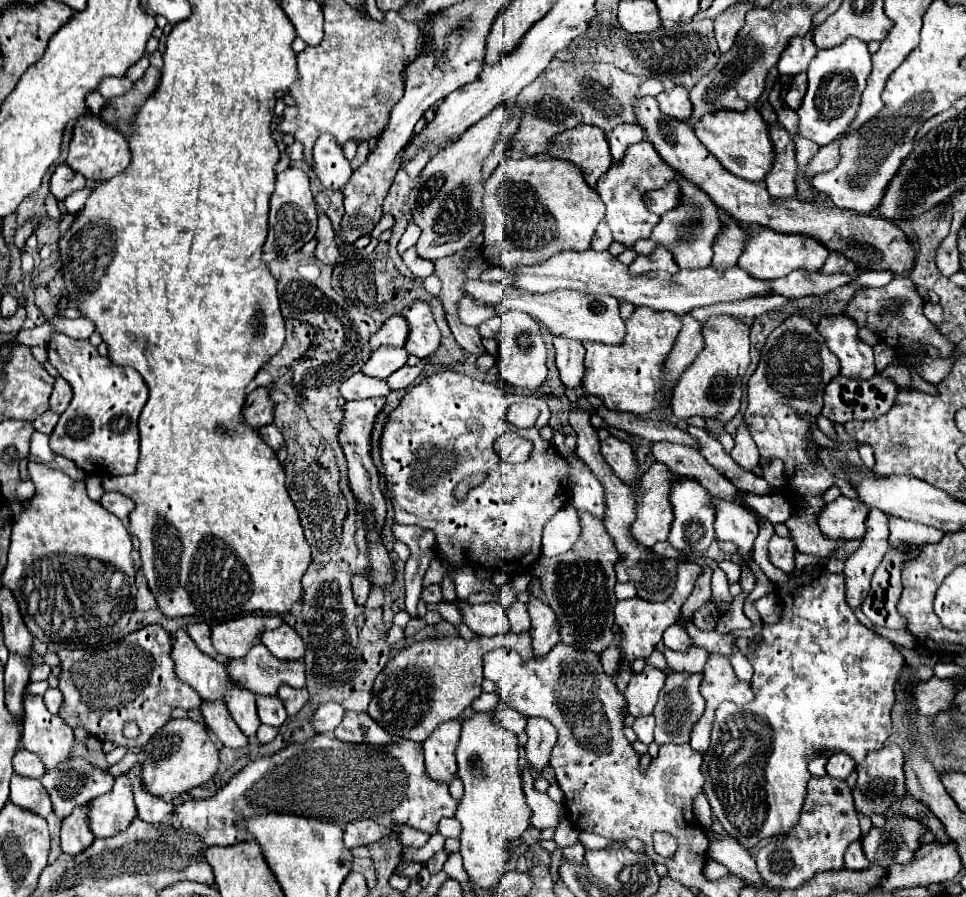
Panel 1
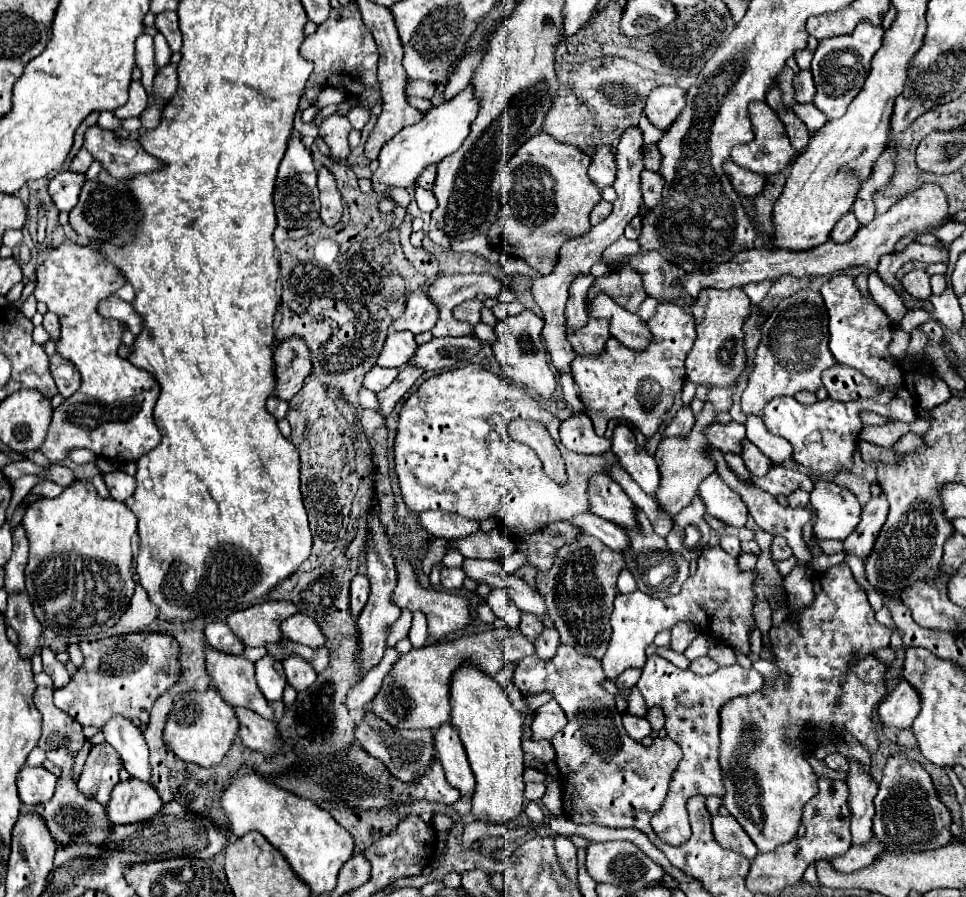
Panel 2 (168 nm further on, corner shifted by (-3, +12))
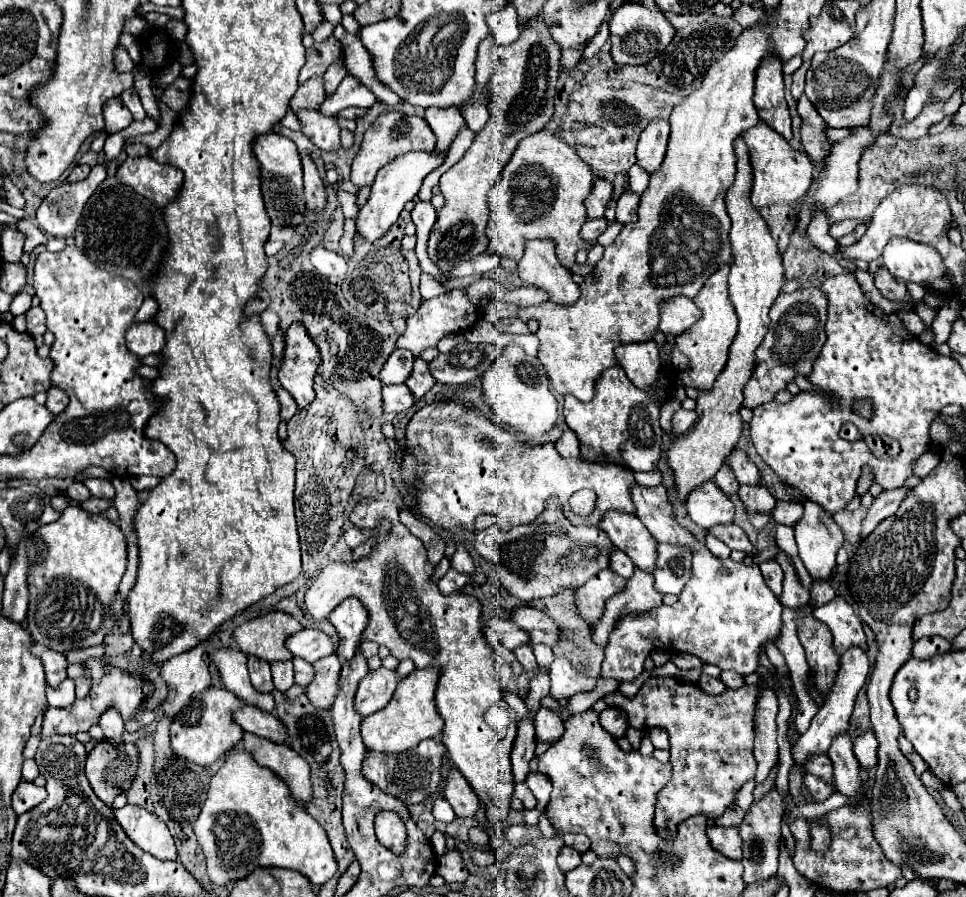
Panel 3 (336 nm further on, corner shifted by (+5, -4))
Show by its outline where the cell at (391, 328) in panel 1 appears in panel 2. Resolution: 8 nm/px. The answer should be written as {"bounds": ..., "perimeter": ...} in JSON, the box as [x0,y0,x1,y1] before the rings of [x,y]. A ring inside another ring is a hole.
{"bounds":[394,290,438,334],"perimeter":[[[416,290],[414,294],[410,294],[406,312],[402,318],[398,318],[394,322],[394,328],[420,334],[420,332],[432,330],[436,320],[438,320],[436,304],[432,304],[432,300],[428,300],[428,294],[424,294],[424,290]]]}

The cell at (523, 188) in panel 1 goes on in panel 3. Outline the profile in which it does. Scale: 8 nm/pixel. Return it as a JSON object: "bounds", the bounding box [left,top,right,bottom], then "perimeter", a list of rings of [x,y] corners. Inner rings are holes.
{"bounds":[486,130,594,268],"perimeter":[[[542,130],[524,138],[488,196],[492,216],[486,232],[492,254],[518,262],[528,240],[552,240],[560,264],[572,268],[578,250],[592,250],[592,244],[580,238],[580,228],[588,220],[584,198],[592,190],[592,182],[594,174],[588,164],[554,134]]]}

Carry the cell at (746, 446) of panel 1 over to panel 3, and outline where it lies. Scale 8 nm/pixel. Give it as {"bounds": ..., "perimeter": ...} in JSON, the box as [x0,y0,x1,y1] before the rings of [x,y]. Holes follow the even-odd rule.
{"bounds":[740,486,776,512],"perimeter":[[[740,486],[740,500],[752,512],[770,512],[776,504],[776,498],[764,486]]]}

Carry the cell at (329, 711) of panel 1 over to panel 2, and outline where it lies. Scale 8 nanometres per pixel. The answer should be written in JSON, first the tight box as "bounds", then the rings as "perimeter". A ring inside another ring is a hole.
{"bounds":[348,648,398,710],"perimeter":[[[388,648],[384,652],[384,658],[364,674],[364,678],[348,692],[348,708],[356,710],[356,708],[364,708],[368,702],[374,700],[374,696],[380,692],[382,688],[382,680],[384,676],[388,676],[388,672],[392,670],[392,664],[396,664],[398,654],[394,648]]]}

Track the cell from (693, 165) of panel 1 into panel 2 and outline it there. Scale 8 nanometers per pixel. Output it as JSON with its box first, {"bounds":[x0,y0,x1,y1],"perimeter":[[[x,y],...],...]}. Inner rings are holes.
{"bounds":[724,160,766,196],"perimeter":[[[728,160],[724,164],[724,170],[726,170],[728,178],[732,180],[734,190],[744,196],[756,196],[764,188],[764,180],[766,180],[764,176],[756,176],[754,172],[748,172],[748,170],[736,166],[732,160]]]}

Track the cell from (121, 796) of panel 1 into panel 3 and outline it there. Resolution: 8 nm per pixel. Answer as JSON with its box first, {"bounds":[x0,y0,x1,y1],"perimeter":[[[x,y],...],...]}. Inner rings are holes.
{"bounds":[112,804,176,860],"perimeter":[[[126,804],[124,808],[112,812],[116,816],[116,822],[136,846],[156,858],[176,860],[176,846],[168,832],[168,826],[156,814],[132,804]]]}

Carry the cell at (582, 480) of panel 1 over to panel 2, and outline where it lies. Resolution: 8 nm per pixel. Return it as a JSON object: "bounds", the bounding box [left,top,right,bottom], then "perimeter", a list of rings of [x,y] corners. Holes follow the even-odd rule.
{"bounds":[588,476,640,532],"perimeter":[[[592,476],[588,494],[590,494],[590,502],[592,502],[592,510],[590,510],[592,514],[612,520],[614,524],[620,524],[628,530],[640,532],[634,502],[612,478]]]}

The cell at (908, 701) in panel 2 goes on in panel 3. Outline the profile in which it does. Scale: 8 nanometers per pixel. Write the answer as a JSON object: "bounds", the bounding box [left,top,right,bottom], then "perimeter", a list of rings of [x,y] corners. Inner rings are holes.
{"bounds":[854,730,878,770],"perimeter":[[[866,730],[864,734],[854,738],[854,754],[864,770],[870,770],[878,758],[878,740],[874,730]]]}

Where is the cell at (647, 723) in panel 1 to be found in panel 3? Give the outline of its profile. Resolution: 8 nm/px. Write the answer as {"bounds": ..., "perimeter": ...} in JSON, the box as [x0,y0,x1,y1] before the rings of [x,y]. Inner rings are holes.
{"bounds":[650,728,670,750],"perimeter":[[[652,728],[650,730],[650,740],[654,744],[654,748],[660,748],[660,750],[668,750],[670,744],[668,744],[668,734],[662,730],[662,728]]]}

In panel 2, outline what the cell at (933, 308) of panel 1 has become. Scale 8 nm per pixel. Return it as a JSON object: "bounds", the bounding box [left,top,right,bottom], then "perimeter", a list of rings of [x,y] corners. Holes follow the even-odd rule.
{"bounds":[902,270,932,298],"perimeter":[[[912,270],[908,274],[902,276],[902,286],[906,288],[908,294],[912,294],[914,298],[930,298],[932,290],[930,290],[930,276],[926,274],[926,270]]]}

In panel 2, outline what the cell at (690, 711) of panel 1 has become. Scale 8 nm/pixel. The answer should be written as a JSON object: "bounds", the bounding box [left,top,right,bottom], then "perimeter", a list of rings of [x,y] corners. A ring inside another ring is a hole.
{"bounds":[690,656,718,674],"perimeter":[[[708,656],[692,660],[692,664],[690,664],[690,670],[694,674],[712,674],[712,672],[716,672],[716,668],[718,668],[718,664],[712,662],[712,658],[708,658]]]}

